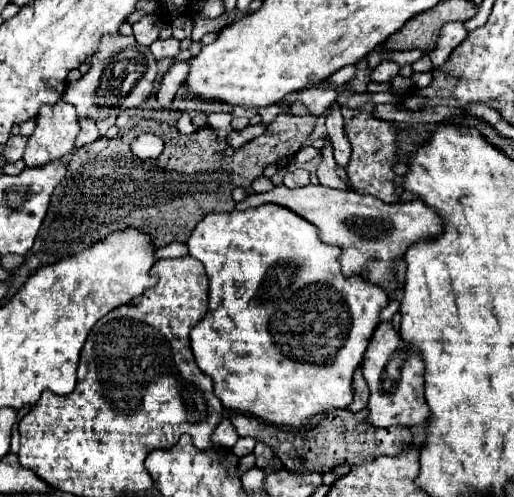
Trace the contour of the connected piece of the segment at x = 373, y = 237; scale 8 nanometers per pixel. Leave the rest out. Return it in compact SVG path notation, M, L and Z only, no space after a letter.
M276 186L264 194L252 194L246 200L238 202L238 210L246 210L250 206L260 206L266 202L274 202L280 206L290 208L298 216L306 218L320 230L320 238L326 244L340 246L344 252L340 256L344 276L362 274L370 282L382 286L390 296L396 290L396 274L394 274L394 256L406 252L408 246L418 242L420 238L436 236L442 232L442 220L438 214L422 204L420 200L400 202L400 204L386 204L374 196L356 194L354 190L336 190L328 186L302 186L302 188L286 188Z

